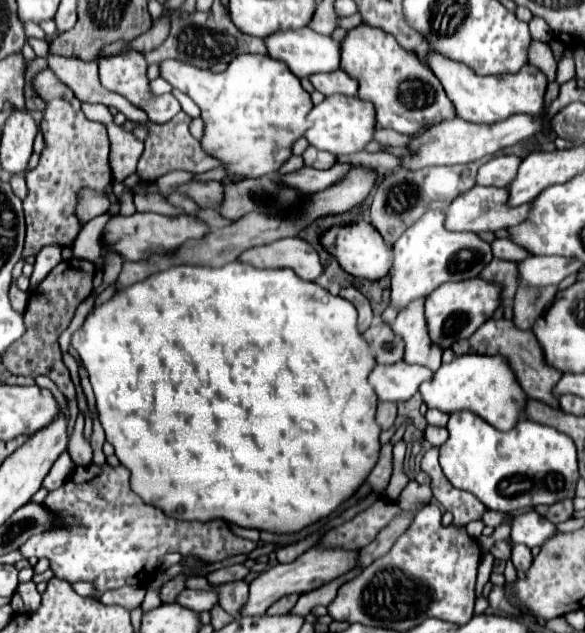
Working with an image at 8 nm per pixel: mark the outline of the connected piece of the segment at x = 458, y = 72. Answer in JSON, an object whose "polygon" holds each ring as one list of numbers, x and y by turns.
{"polygon":[[430,53,426,59,428,67,434,71,434,75,444,85,444,91,448,99,454,103,456,115,470,123,484,123,494,125,500,121,506,121,512,115,530,115,542,121,542,135,548,135,552,131,550,121,544,121,546,117,546,105,544,105,544,93,546,93,546,77,536,67,526,65,516,75,504,75,504,77,480,77,472,69,468,69,462,63,450,61,438,53]]}

